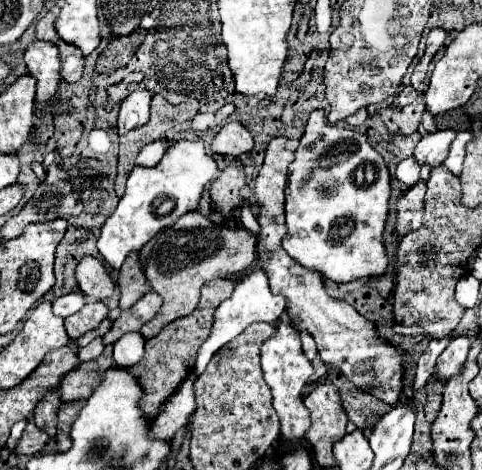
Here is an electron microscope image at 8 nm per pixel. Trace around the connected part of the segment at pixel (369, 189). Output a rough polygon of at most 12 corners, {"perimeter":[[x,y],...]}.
{"perimeter":[[313,110],[285,252],[333,282],[387,268],[389,170]]}

